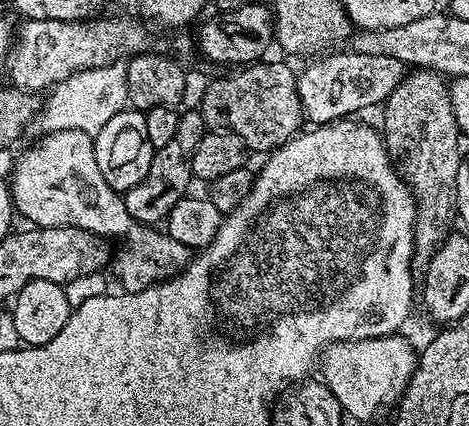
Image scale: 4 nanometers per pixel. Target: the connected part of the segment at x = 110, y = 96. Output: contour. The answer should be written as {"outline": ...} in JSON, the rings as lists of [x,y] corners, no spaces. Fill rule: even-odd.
{"outline":[[[115,63],[105,65],[102,69],[85,69],[82,73],[74,73],[49,90],[47,97],[36,118],[36,125],[42,128],[43,134],[55,133],[61,129],[96,134],[100,127],[104,127],[104,123],[108,123],[108,119],[112,119],[112,115],[127,108],[126,75],[123,66]]]}

